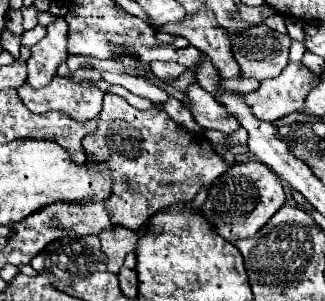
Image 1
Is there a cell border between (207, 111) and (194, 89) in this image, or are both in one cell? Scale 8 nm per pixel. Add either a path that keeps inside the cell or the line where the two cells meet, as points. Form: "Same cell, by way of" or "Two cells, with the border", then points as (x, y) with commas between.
Same cell, by way of (199, 100)

